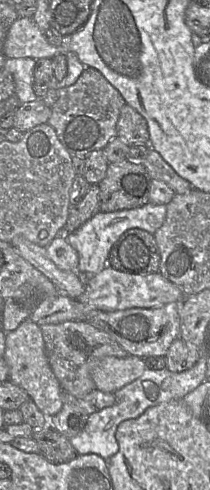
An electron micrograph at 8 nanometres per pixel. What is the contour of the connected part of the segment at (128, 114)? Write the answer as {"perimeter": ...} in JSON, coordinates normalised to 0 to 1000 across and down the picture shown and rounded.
{"perimeter":[[[605,210],[571,229],[557,249],[557,276],[614,298],[714,296],[700,247]]]}

